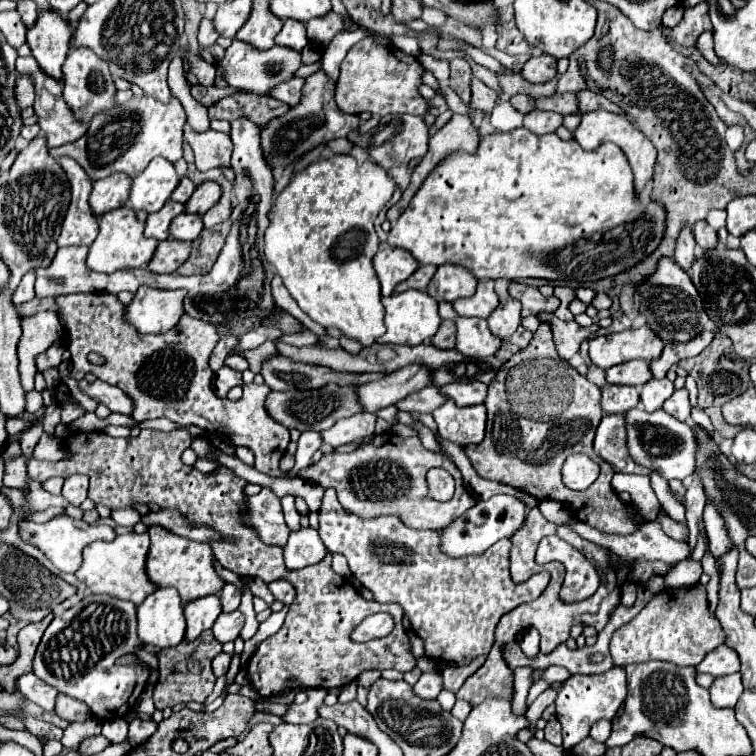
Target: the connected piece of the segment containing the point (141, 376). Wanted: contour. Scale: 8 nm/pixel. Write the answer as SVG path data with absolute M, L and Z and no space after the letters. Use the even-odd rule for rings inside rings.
M88 292L88 294L70 294L70 296L58 296L56 298L58 304L58 316L64 320L64 330L66 330L66 346L72 354L72 376L76 380L84 378L86 372L96 374L96 378L114 384L118 388L122 388L126 392L126 396L134 402L134 420L142 422L148 418L168 418L172 422L176 422L178 426L200 426L202 430L208 432L222 432L226 434L234 446L246 446L254 452L256 456L256 464L254 468L268 474L268 476L284 476L284 472L279 468L280 459L286 451L290 442L290 433L286 426L282 426L280 422L276 422L268 410L266 410L266 398L272 392L268 386L258 386L258 384L246 384L244 386L244 396L236 402L228 402L222 400L214 394L212 390L212 379L214 372L208 364L212 350L216 348L220 336L218 336L218 328L210 322L204 320L194 320L190 316L182 316L180 322L166 334L134 334L132 326L126 326L126 322L122 322L122 310L124 304L118 302L118 298L114 294L106 294L106 292ZM88 352L96 352L100 356L104 356L104 364L96 366L92 362L88 362Z

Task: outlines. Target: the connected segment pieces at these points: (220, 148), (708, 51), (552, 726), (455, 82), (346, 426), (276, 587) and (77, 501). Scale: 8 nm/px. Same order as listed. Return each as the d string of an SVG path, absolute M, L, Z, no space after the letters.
M184 130L184 140L190 144L196 156L196 168L198 170L210 170L220 166L230 166L230 154L232 154L232 142L226 134L216 130L206 132L192 132Z
M704 32L698 40L698 46L696 46L712 64L722 64L722 60L716 56L714 52L714 32Z
M554 718L554 720L548 720L546 722L546 728L544 728L544 734L546 734L546 740L560 746L562 744L562 736L560 736L560 722Z
M454 58L450 62L450 88L460 94L460 98L468 104L470 102L470 84L472 84L472 68L466 58Z
M358 412L350 418L342 418L338 420L332 428L320 432L322 440L330 446L342 446L342 444L350 444L350 442L358 442L370 434L374 434L374 422L376 422L376 414L366 414L366 412Z
M274 580L274 582L268 584L268 588L276 596L276 600L280 600L284 606L290 606L294 602L294 598L296 598L294 586L290 582L286 582L286 580Z
M74 474L70 478L66 478L64 488L62 488L62 496L74 504L80 506L86 498L88 498L88 486L90 486L90 478L84 474Z

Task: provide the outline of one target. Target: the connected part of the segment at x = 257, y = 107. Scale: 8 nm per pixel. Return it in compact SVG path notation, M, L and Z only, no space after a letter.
M234 92L208 108L210 120L228 120L232 118L248 118L258 128L266 128L270 120L284 116L290 110L288 104L276 98L262 98L250 92Z

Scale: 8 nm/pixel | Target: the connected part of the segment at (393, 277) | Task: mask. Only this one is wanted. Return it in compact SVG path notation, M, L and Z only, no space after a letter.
M384 246L374 256L374 270L382 286L382 296L390 296L394 286L402 280L410 278L410 274L418 268L418 262L410 252L398 250L392 246Z

